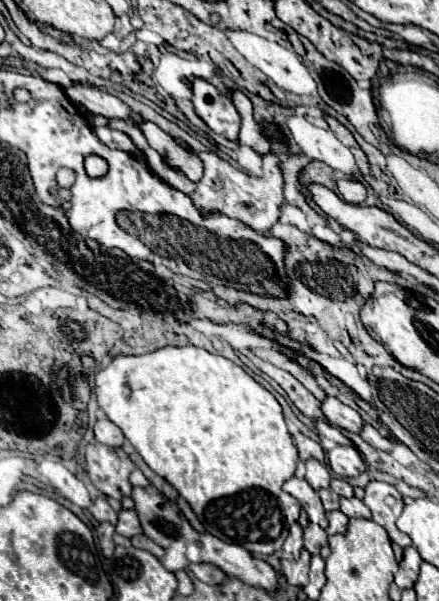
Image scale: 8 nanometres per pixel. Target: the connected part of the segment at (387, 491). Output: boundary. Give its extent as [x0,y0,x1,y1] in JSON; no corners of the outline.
[363,482,411,548]

